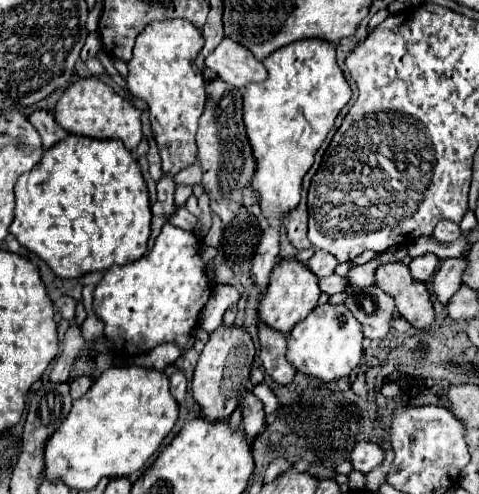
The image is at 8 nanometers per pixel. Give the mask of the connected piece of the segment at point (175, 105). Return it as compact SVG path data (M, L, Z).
M187 19L155 21L145 27L133 47L133 59L129 61L127 87L129 93L141 97L149 105L151 129L159 155L163 161L163 173L175 175L183 167L191 165L197 157L195 131L203 113L207 95L203 75L195 65L197 53L203 49L205 39L199 29Z

